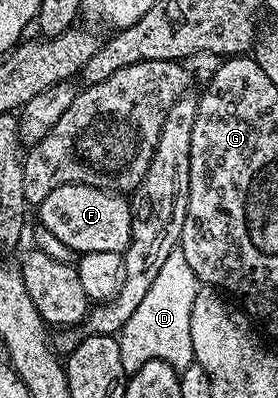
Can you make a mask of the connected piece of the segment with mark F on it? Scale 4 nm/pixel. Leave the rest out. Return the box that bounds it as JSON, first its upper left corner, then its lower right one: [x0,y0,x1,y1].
[36,182,132,255]

